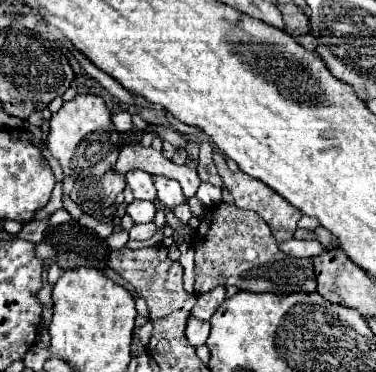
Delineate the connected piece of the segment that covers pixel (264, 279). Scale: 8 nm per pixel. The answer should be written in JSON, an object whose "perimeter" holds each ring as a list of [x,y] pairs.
{"perimeter":[[[220,201],[208,207],[200,217],[192,247],[196,253],[196,293],[208,293],[212,287],[236,285],[242,291],[262,293],[296,293],[316,291],[316,275],[310,259],[294,259],[282,253],[272,237],[268,223],[252,211]]]}

